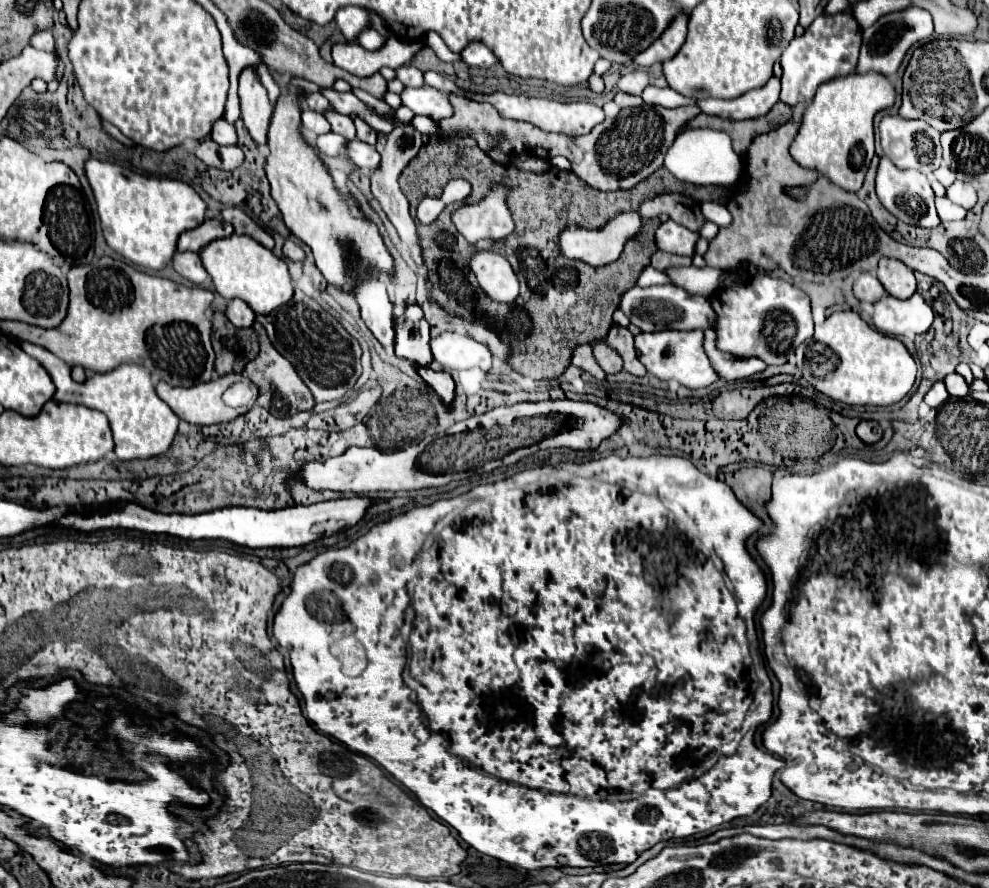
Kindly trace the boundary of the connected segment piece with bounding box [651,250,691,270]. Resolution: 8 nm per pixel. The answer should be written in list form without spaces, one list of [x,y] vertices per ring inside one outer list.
[[[657,250],[655,254],[653,254],[653,258],[651,258],[655,264],[655,268],[657,270],[665,270],[667,266],[673,266],[673,264],[677,264],[677,266],[685,266],[685,264],[691,264],[691,258],[685,258],[685,256],[677,256],[677,254],[671,254],[671,252],[661,252],[661,250]]]

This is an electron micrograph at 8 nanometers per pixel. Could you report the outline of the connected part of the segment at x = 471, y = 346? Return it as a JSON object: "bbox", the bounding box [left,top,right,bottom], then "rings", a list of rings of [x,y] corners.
{"bbox":[431,332,493,372],"rings":[[[441,332],[431,340],[431,350],[435,362],[441,362],[449,370],[481,368],[483,372],[491,370],[493,354],[487,344],[473,340],[467,334],[459,332]]]}

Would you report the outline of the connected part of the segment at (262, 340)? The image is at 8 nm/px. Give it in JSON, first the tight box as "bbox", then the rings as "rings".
{"bbox":[245,322,315,418],"rings":[[[255,322],[253,324],[253,330],[257,332],[259,336],[259,344],[261,344],[261,352],[245,366],[245,374],[247,378],[259,388],[259,398],[257,402],[267,410],[271,412],[273,416],[277,418],[287,418],[287,416],[295,416],[297,412],[301,410],[311,410],[315,406],[315,400],[313,400],[313,394],[309,392],[309,388],[305,386],[305,382],[301,380],[301,376],[297,374],[297,370],[293,368],[293,364],[283,358],[275,348],[273,344],[269,342],[267,334],[265,334],[265,328]]]}

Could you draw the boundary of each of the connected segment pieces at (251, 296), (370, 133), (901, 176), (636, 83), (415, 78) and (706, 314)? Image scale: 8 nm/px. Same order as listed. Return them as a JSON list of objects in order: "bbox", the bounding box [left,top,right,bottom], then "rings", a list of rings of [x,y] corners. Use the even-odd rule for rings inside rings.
[{"bbox":[201,234,293,316],"rings":[[[231,234],[229,238],[219,238],[201,252],[201,258],[213,278],[215,290],[227,300],[245,300],[255,314],[267,316],[271,310],[283,306],[293,298],[293,284],[285,260],[277,258],[269,248],[251,236]]]},{"bbox":[355,118,377,144],"rings":[[[355,118],[355,126],[357,126],[357,138],[361,142],[367,142],[367,144],[375,144],[377,142],[377,132],[361,118]]]},{"bbox":[877,158,941,228],"rings":[[[881,158],[879,170],[877,170],[877,196],[881,204],[901,222],[921,228],[937,228],[941,224],[937,212],[935,212],[935,194],[931,190],[929,180],[923,174],[917,174],[915,170],[899,170],[889,158]]]},{"bbox":[617,72,649,96],"rings":[[[631,72],[631,74],[621,76],[617,88],[619,88],[621,92],[639,96],[639,94],[645,90],[647,84],[649,84],[649,74],[647,74],[647,72]]]},{"bbox":[395,66,423,88],"rings":[[[401,66],[395,70],[395,74],[405,86],[413,86],[413,88],[423,86],[423,72],[417,70],[415,66]]]},{"bbox":[619,284,713,332],"rings":[[[665,284],[665,286],[633,286],[631,290],[621,294],[619,310],[625,312],[625,316],[641,328],[643,332],[657,332],[657,330],[707,330],[713,328],[713,308],[709,306],[709,300],[703,296],[689,296],[685,290]]]}]

